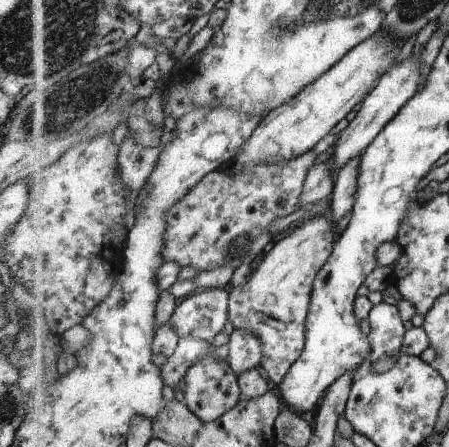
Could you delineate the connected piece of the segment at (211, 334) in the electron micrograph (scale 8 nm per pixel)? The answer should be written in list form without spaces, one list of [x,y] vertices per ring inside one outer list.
[[[205,289],[186,296],[170,320],[180,337],[213,340],[230,320],[230,289]]]

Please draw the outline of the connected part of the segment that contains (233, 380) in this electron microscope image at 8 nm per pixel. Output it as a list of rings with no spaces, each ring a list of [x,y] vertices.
[[[211,345],[209,352],[188,370],[182,388],[186,405],[204,423],[221,418],[226,412],[239,405],[242,396],[239,375],[226,359],[217,360],[213,356],[213,350],[215,347]]]

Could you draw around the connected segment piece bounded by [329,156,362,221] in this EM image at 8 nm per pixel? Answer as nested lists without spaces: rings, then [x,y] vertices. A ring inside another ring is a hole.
[[[362,156],[352,158],[346,162],[335,175],[336,185],[331,196],[330,214],[338,221],[353,210],[358,191],[359,169]]]

